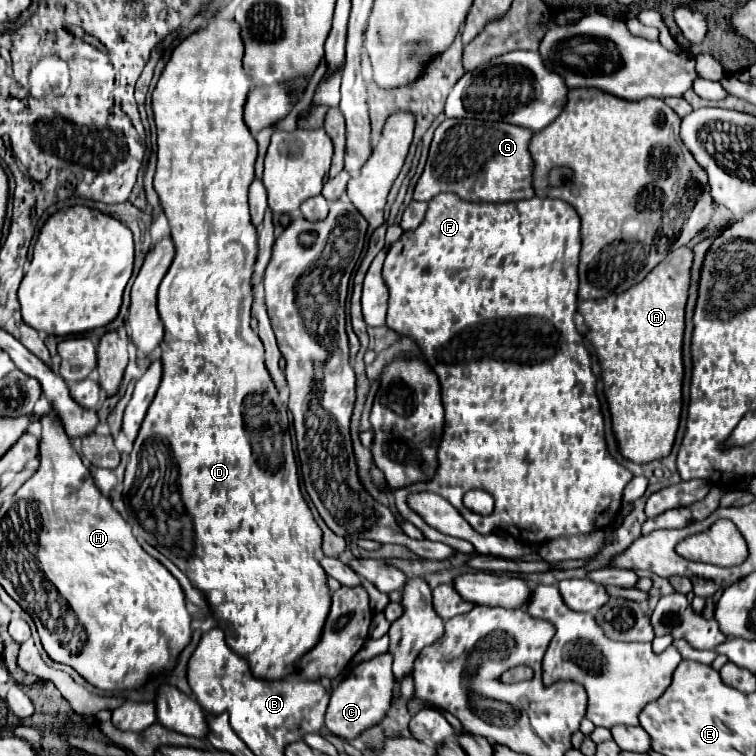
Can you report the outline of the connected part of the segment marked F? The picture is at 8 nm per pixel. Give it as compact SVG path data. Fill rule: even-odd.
M452 193L436 195L428 203L428 211L426 211L426 217L420 223L420 227L414 231L404 231L400 241L396 241L388 249L384 269L382 269L382 277L384 277L384 283L388 287L386 325L392 331L410 335L418 343L424 359L428 361L428 365L434 369L434 373L440 379L445 419L444 427L442 427L442 439L438 445L438 471L436 471L434 479L424 481L424 483L414 483L412 487L404 487L404 489L390 489L390 485L386 483L386 477L382 475L382 471L378 467L370 469L370 477L380 491L392 491L392 495L396 499L398 513L406 521L414 523L424 533L424 539L446 543L460 553L470 553L466 541L448 537L440 531L434 531L412 509L408 509L406 495L414 493L414 491L432 491L432 493L442 495L446 501L450 501L460 511L460 515L472 525L472 529L482 533L482 535L488 535L500 527L506 533L510 533L514 539L518 539L520 543L528 543L528 545L546 543L546 541L552 541L556 537L582 535L582 533L606 529L618 517L618 513L622 509L622 491L624 491L626 483L632 479L632 473L608 457L606 443L604 443L604 419L602 419L600 403L598 403L598 397L594 391L596 377L590 369L590 353L582 343L582 335L574 327L576 301L578 301L576 299L576 293L578 293L578 253L580 253L580 219L578 219L576 211L560 199L532 197L528 201L510 201L510 203L494 205L494 203L468 203L468 201L458 199ZM472 489L482 489L494 497L494 501L496 501L494 515L482 517L482 515L476 515L472 511L466 511L462 497L466 491L472 491Z

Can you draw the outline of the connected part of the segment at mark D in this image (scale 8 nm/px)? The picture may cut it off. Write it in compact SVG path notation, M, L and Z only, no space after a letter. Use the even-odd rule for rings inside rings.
M214 17L206 27L194 31L186 37L178 47L172 49L172 55L152 91L152 111L158 133L158 165L154 175L154 189L160 197L160 205L168 217L172 229L172 241L176 247L176 257L170 265L170 271L164 275L158 289L158 313L164 326L164 337L160 343L162 349L162 383L156 391L152 405L144 417L140 433L134 441L134 449L130 453L130 461L124 477L124 503L134 527L134 535L142 537L146 543L156 547L164 557L168 557L190 583L204 593L206 603L212 611L214 625L224 629L228 647L242 655L250 667L252 675L264 681L282 681L290 675L296 675L298 669L294 663L314 647L322 635L322 627L326 625L326 615L330 613L330 589L328 575L320 567L314 557L316 547L322 545L322 531L316 525L310 507L306 505L300 485L298 485L298 465L290 441L288 431L288 411L278 401L278 391L264 367L264 347L260 337L250 327L250 305L252 305L252 265L256 261L256 229L250 223L248 213L248 189L254 181L254 163L258 157L258 145L244 123L244 105L248 93L252 89L250 75L242 71L242 37L240 27L234 19Z

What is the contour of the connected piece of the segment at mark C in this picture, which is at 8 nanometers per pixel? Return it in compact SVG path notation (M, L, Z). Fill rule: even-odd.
M382 653L368 661L358 663L352 669L352 673L332 691L330 703L326 709L326 717L324 717L324 727L334 735L352 741L360 733L364 733L366 729L374 727L376 723L380 723L384 719L384 715L388 713L388 709L392 705L392 697L394 697L392 655Z

